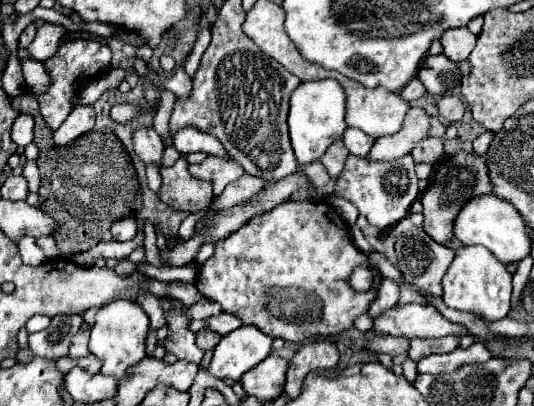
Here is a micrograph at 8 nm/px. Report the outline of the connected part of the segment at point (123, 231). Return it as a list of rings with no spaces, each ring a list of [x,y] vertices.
[[[133,217],[121,219],[111,225],[111,235],[115,241],[129,241],[135,237],[135,233],[137,233],[137,223]]]

